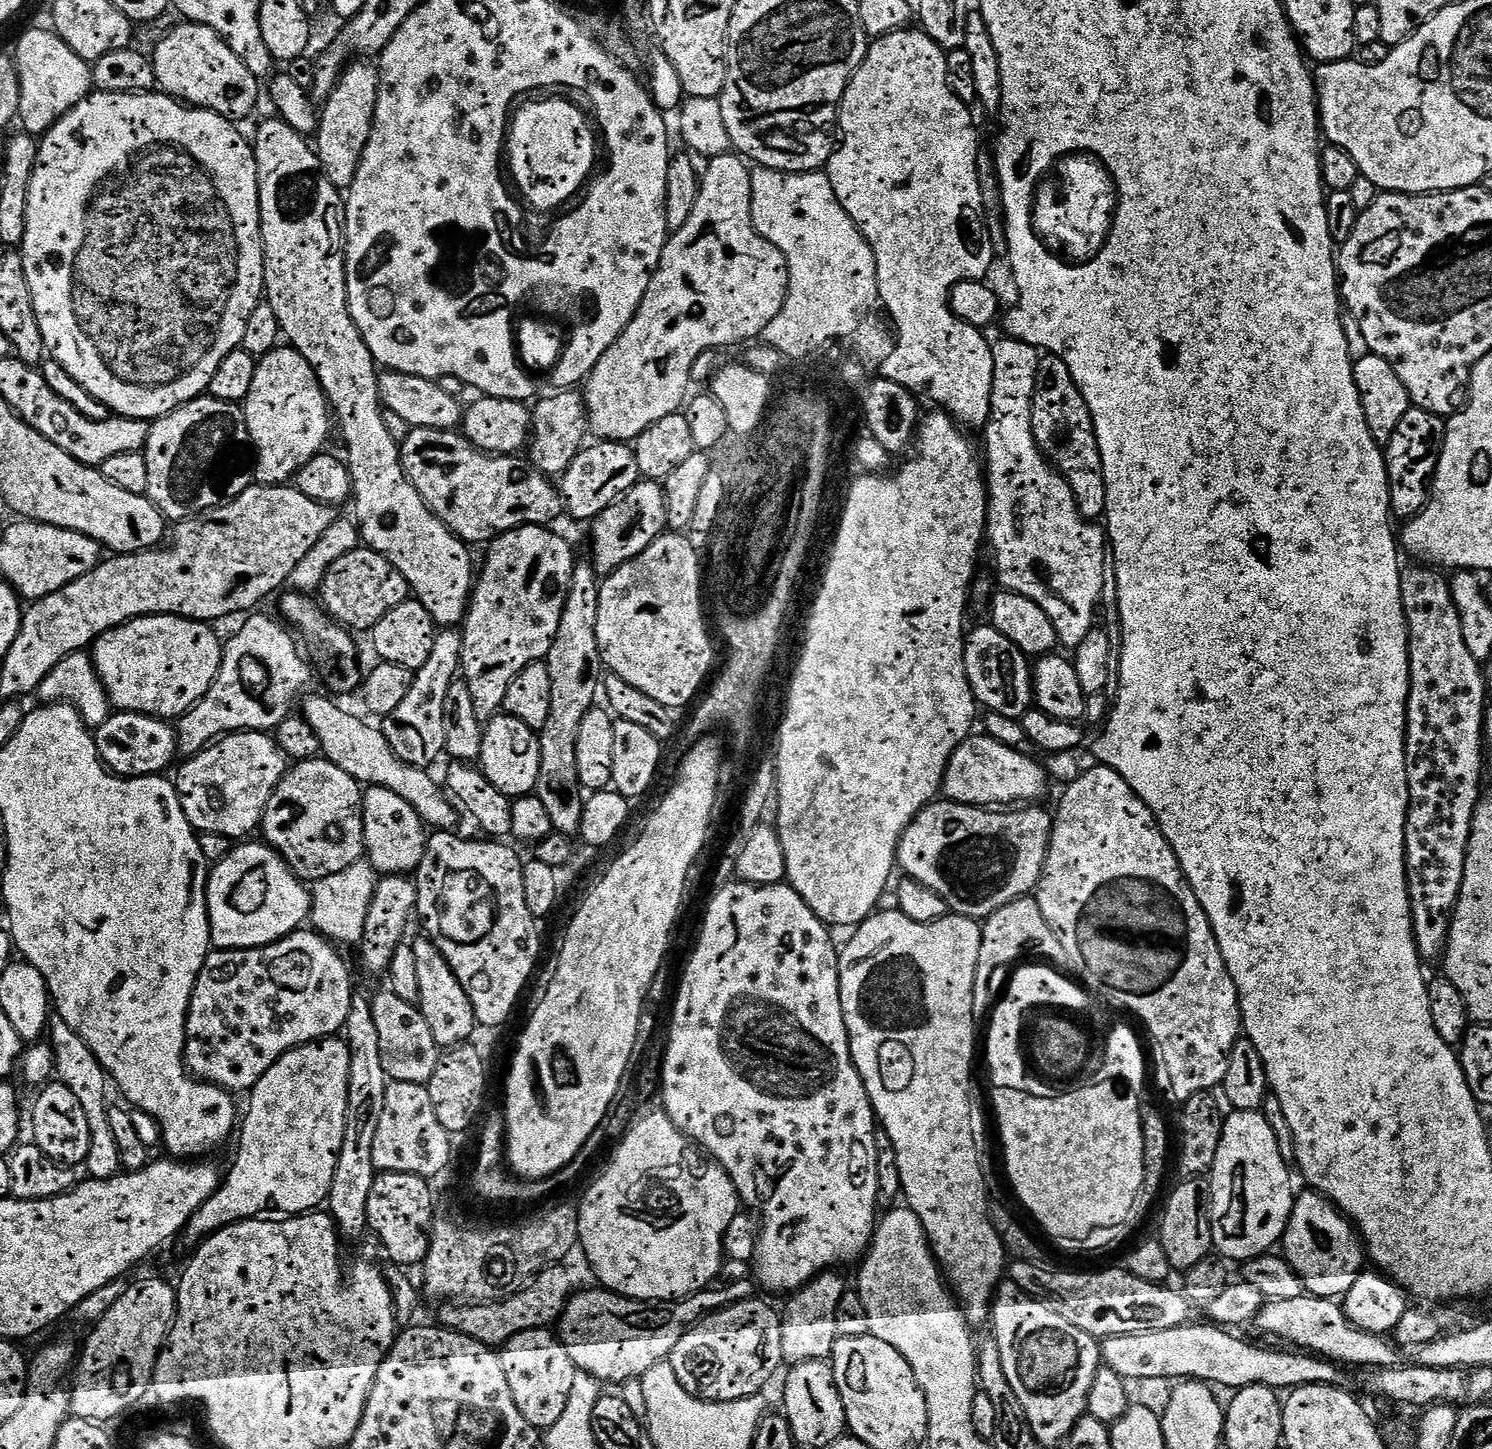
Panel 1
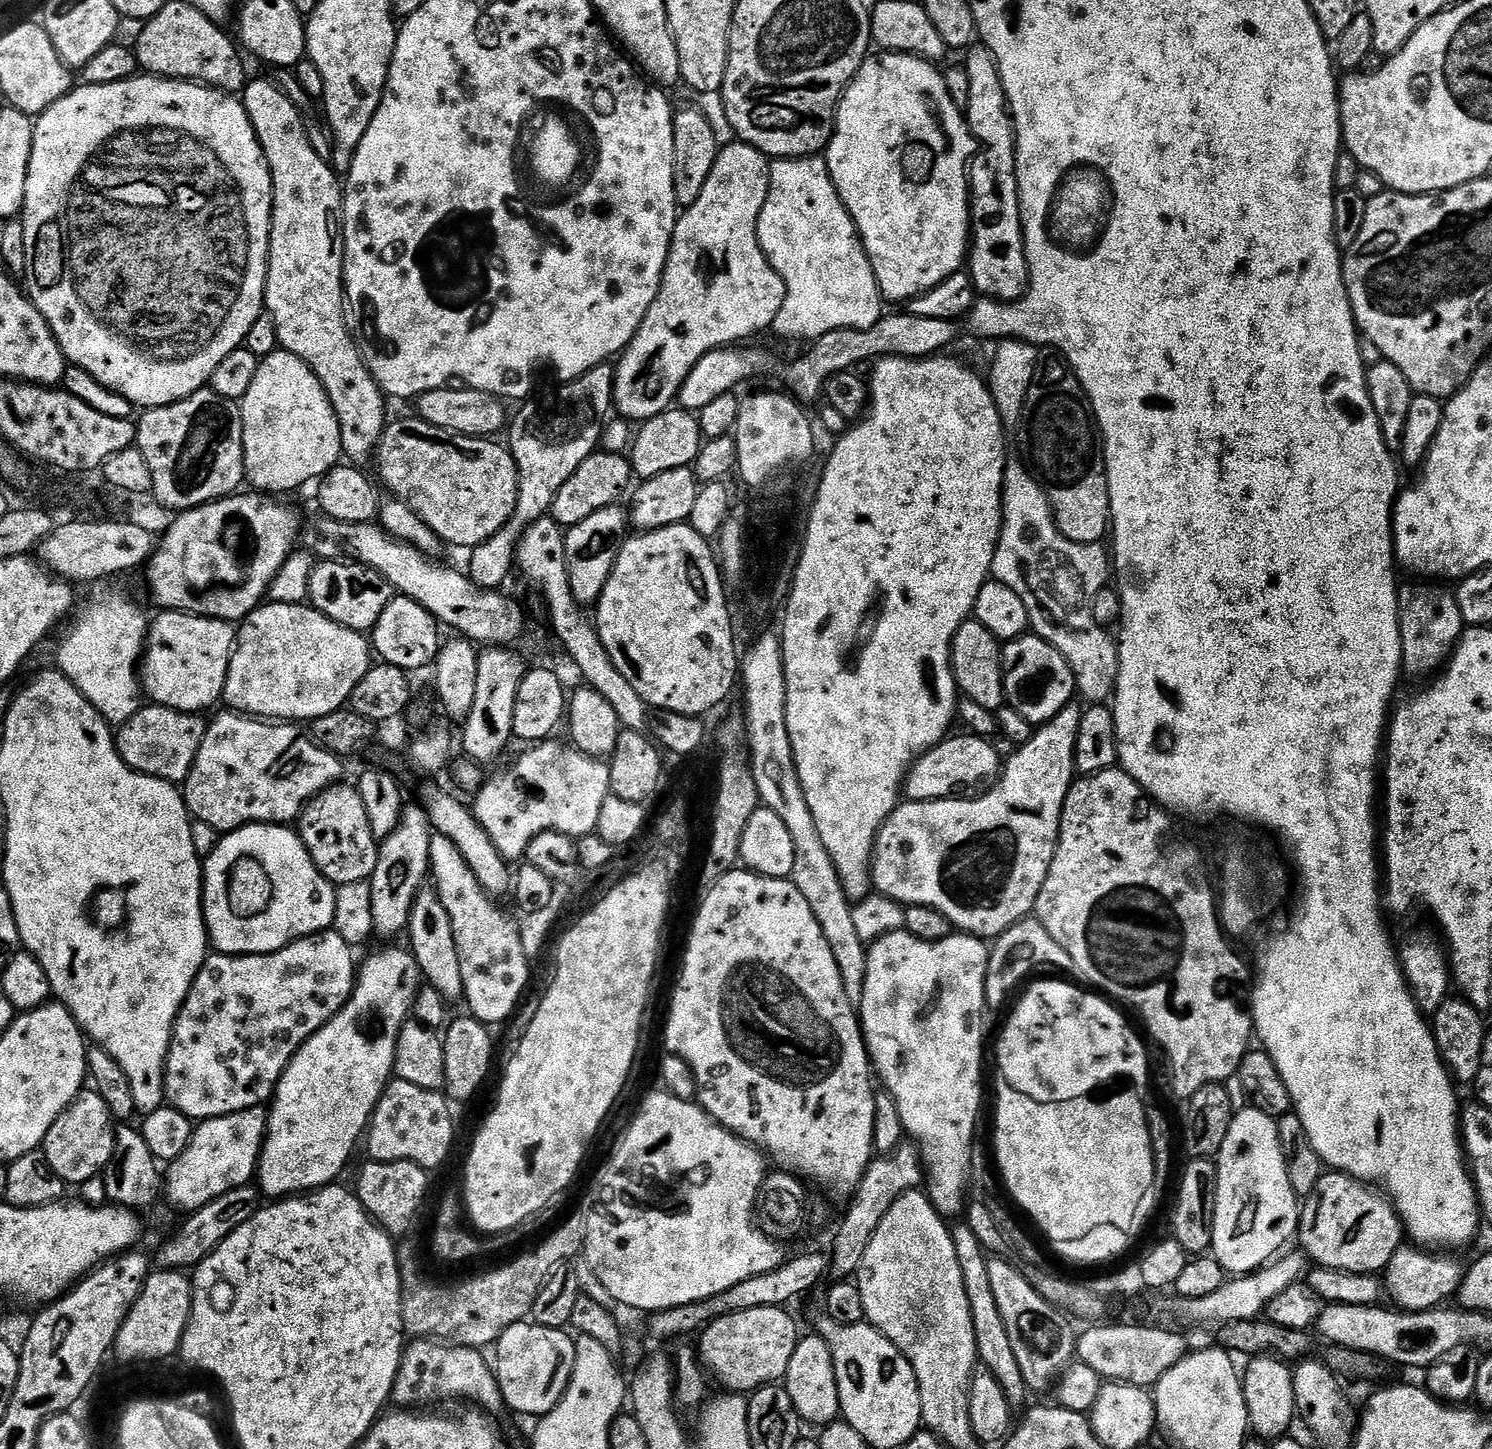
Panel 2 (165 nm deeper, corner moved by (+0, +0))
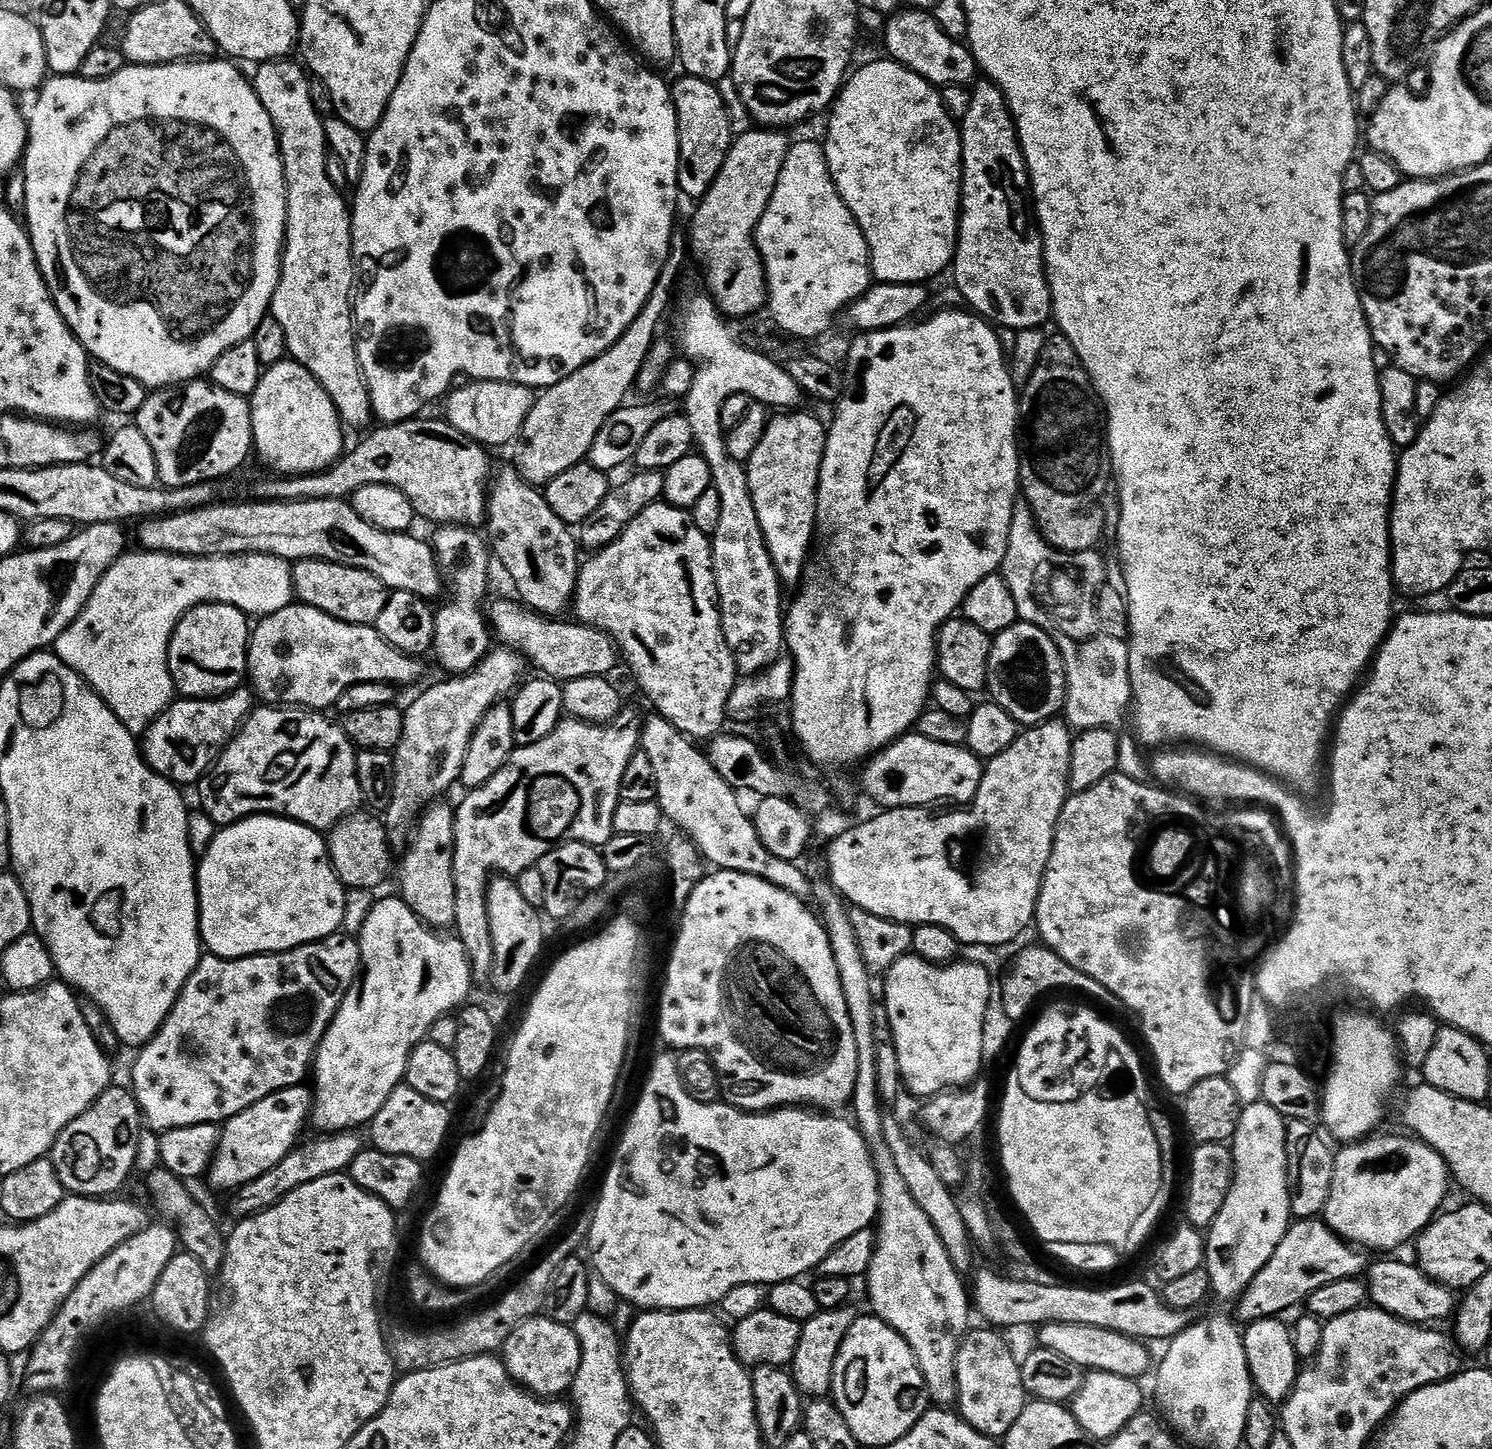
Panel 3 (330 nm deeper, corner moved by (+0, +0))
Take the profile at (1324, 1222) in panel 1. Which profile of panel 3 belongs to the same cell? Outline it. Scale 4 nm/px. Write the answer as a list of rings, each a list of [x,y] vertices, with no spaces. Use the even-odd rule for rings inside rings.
[[[1373,1134],[1363,1140],[1345,1143],[1343,1147],[1341,1147],[1344,1149],[1342,1149],[1341,1152],[1339,1149],[1339,1151],[1335,1153],[1336,1161],[1334,1162],[1334,1182],[1330,1186],[1330,1198],[1324,1207],[1322,1219],[1337,1236],[1340,1236],[1342,1239],[1348,1241],[1349,1244],[1359,1246],[1364,1250],[1373,1248],[1374,1251],[1380,1252],[1376,1254],[1386,1254],[1389,1253],[1386,1251],[1394,1250],[1404,1245],[1406,1242],[1411,1243],[1416,1236],[1420,1235],[1421,1232],[1423,1232],[1432,1223],[1437,1214],[1441,1211],[1440,1206],[1446,1196],[1448,1184],[1450,1185],[1451,1173],[1448,1170],[1448,1163],[1445,1162],[1445,1159],[1424,1141],[1410,1136],[1402,1138],[1400,1136],[1380,1135],[1381,1134]]]

